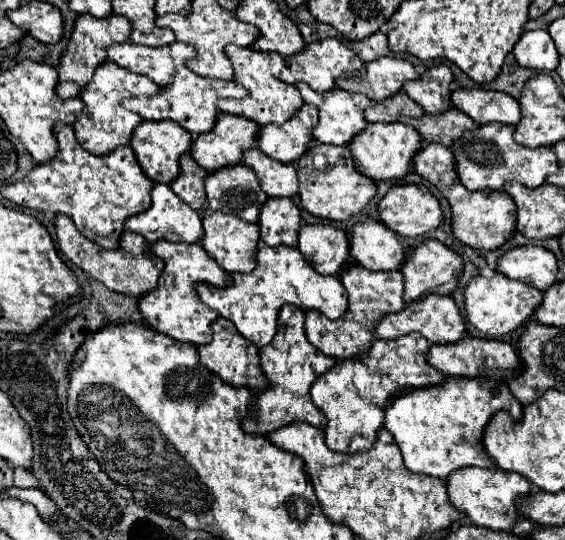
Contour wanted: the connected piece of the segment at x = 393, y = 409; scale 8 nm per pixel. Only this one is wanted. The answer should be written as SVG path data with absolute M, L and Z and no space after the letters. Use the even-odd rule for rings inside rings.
M445 377L439 387L409 389L393 397L385 407L383 427L395 437L409 471L445 479L461 467L495 467L493 459L483 451L481 435L489 417L499 409L509 411L515 419L521 419L523 413L521 403L513 399L505 381Z

